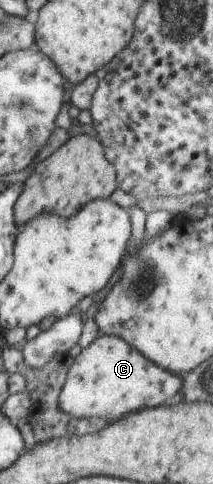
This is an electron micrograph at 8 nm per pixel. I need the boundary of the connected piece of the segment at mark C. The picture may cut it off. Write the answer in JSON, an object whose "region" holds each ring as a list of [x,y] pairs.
{"region":[[[114,335],[98,337],[73,358],[66,381],[58,396],[58,410],[72,418],[120,420],[120,416],[146,406],[158,406],[174,398],[183,388],[183,380],[146,360],[140,352]]]}

